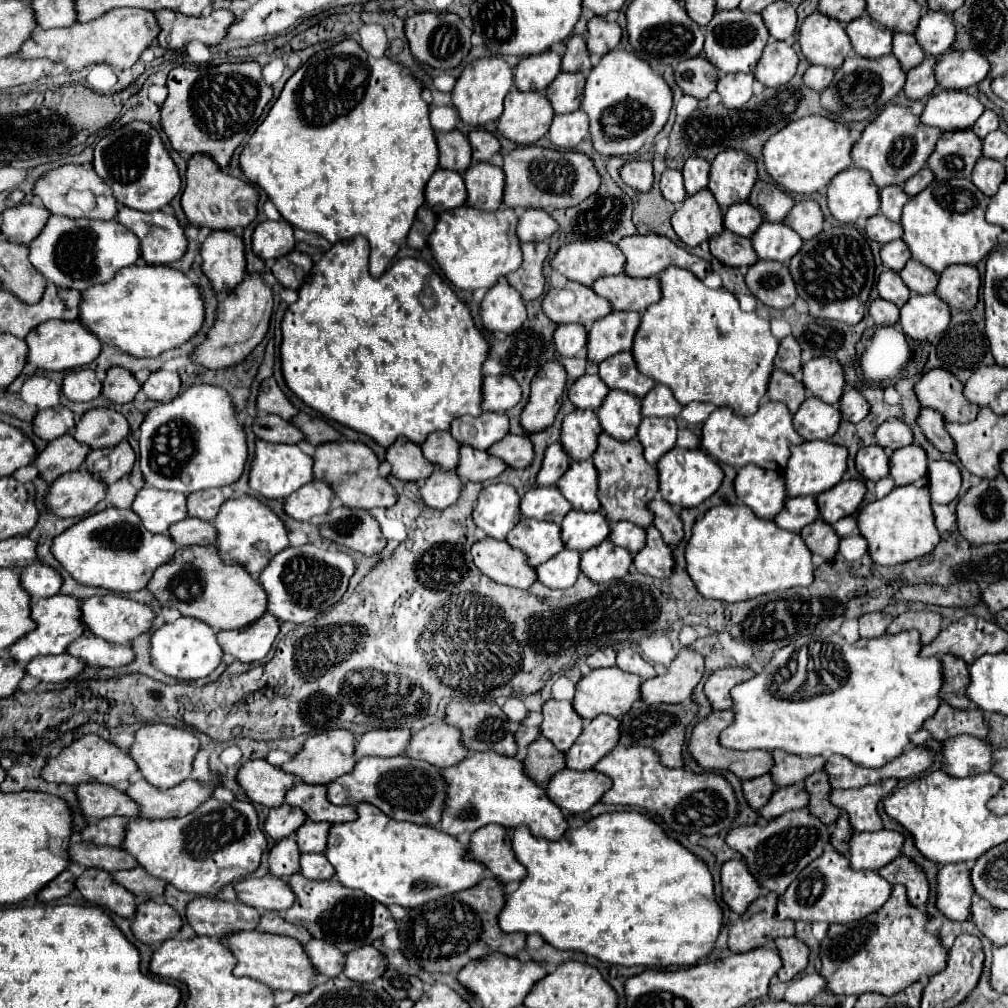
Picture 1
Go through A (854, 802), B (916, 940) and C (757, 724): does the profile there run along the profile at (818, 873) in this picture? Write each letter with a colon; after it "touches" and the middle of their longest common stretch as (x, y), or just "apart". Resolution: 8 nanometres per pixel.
A: apart
B: touches (867, 914)
C: apart

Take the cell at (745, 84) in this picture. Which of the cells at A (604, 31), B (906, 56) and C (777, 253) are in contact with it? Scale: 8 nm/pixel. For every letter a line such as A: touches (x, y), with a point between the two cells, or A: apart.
A: apart
B: apart
C: apart

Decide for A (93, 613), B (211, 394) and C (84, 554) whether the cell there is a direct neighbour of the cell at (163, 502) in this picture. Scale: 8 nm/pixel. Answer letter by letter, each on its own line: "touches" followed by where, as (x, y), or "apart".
A: apart
B: touches (166, 489)
C: touches (145, 526)

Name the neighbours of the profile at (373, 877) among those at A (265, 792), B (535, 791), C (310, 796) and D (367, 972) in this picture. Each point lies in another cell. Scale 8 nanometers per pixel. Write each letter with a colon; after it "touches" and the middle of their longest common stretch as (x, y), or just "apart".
A: apart
B: touches (444, 831)
C: touches (349, 820)
D: apart

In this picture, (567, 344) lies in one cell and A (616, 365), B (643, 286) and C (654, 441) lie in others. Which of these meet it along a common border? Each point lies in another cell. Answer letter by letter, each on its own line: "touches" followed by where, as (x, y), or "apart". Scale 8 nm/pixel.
A: apart
B: apart
C: apart

